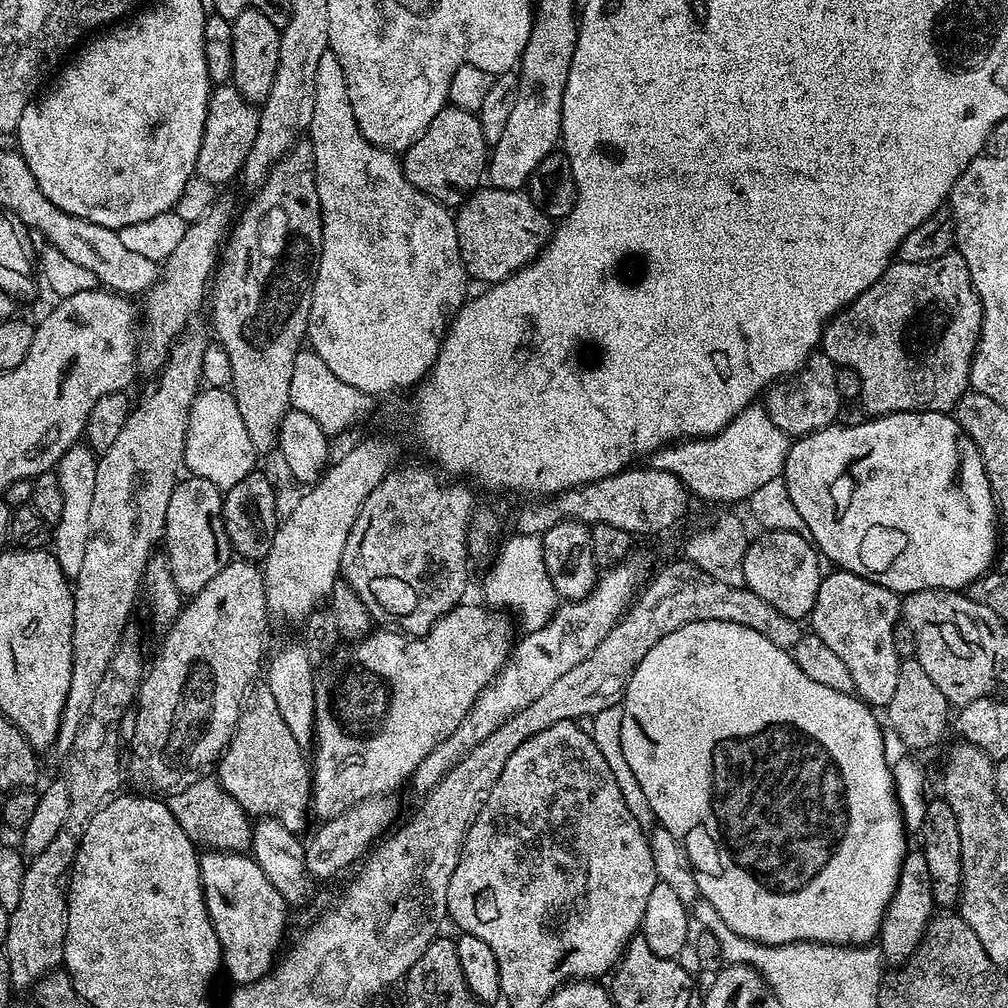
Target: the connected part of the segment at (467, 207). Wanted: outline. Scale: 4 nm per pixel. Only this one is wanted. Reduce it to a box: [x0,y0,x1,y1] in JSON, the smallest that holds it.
[454,186,554,286]

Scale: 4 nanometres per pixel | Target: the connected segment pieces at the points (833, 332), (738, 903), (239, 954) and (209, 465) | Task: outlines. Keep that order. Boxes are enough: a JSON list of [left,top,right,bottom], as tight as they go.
[[822,250,982,417],[622,620,906,946],[200,850,290,985],[185,387,258,492]]

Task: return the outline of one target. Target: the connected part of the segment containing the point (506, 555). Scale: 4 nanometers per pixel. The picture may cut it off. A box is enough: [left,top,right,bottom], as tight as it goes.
[484,534,558,633]

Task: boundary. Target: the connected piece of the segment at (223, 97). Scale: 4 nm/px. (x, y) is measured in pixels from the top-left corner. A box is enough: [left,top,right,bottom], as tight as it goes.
[196,82,260,186]

